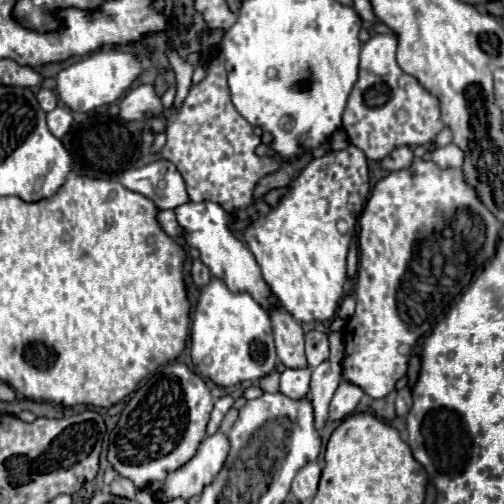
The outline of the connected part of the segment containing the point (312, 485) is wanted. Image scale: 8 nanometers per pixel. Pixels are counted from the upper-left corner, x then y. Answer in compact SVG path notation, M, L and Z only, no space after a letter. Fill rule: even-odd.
M308 463L308 465L304 465L304 467L296 473L296 477L294 477L294 481L292 481L292 497L298 499L300 503L308 503L308 501L314 497L316 489L318 489L320 473L322 473L322 469L320 469L318 463Z

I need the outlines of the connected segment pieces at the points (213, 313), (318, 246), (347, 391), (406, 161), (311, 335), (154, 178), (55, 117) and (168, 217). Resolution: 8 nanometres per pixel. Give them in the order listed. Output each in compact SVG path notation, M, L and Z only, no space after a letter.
M214 277L204 287L196 305L192 321L192 361L200 377L220 387L232 387L268 375L276 365L270 315L248 293L232 293L224 281Z
M348 145L342 151L330 151L328 155L314 159L290 185L290 193L278 203L274 211L264 217L256 217L244 231L244 239L254 253L266 283L278 297L282 307L300 323L328 321L334 317L346 283L346 253L352 241L358 215L362 213L364 199L368 197L368 163L364 153Z
M342 379L330 401L330 419L342 421L344 417L348 417L356 409L362 395L364 395L364 391L358 385Z
M396 147L388 157L380 159L378 165L386 171L398 171L398 169L406 169L412 163L414 155L410 147Z
M316 329L314 331L308 331L306 335L306 359L308 359L308 365L310 367L316 367L320 363L324 363L328 359L328 335L326 333L318 333Z
M158 159L140 169L124 171L118 175L118 179L130 191L152 199L158 209L176 209L190 201L178 169L164 159Z
M56 107L54 111L50 111L48 115L46 115L46 121L48 121L48 129L50 129L50 133L54 135L54 137L58 137L58 139L62 139L68 131L70 131L70 127L72 127L72 113L70 113L70 109L68 107Z
M160 211L160 213L158 213L158 221L160 221L162 229L164 229L170 237L180 237L180 235L182 235L182 227L178 225L174 211Z

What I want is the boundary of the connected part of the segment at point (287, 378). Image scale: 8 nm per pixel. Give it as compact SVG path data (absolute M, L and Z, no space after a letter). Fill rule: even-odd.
M286 369L280 375L280 393L290 399L304 399L308 395L310 369Z

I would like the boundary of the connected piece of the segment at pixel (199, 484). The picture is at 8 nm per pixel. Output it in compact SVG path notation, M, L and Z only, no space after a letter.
M216 431L214 435L206 437L200 443L200 449L184 469L176 469L176 473L170 473L164 481L162 491L158 493L160 501L168 501L174 497L190 499L194 495L200 495L206 485L210 485L216 475L220 473L226 457L230 451L230 441L222 431Z

